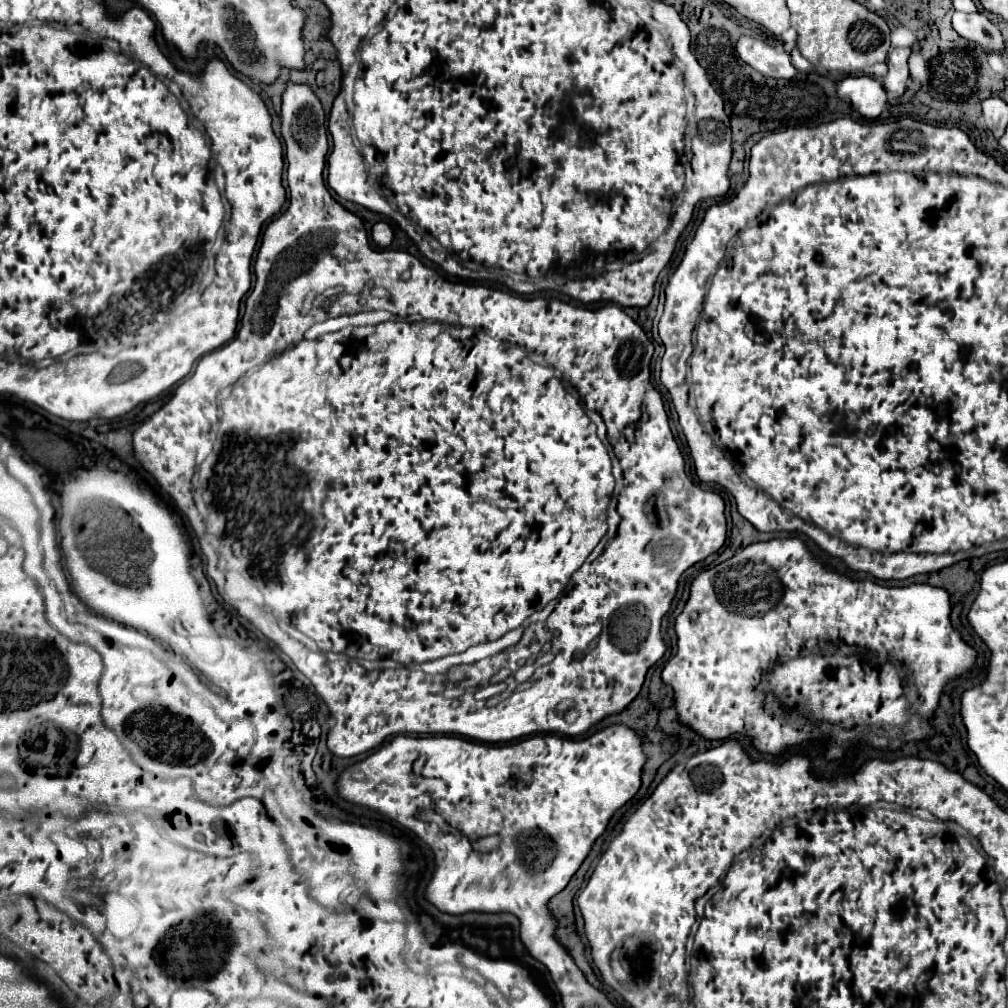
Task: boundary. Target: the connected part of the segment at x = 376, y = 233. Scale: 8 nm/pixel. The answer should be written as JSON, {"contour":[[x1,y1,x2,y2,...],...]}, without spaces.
{"contour":[[378,221,374,227,372,227,372,241,378,245,378,247,388,247,394,239,394,231,392,227,386,223,386,221]]}

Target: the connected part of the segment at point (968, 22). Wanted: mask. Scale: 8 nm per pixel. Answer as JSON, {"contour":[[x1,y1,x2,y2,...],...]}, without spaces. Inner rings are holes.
{"contour":[[956,11,952,17,952,25,964,39,976,41,986,51,1004,49,1004,41,1000,31,992,21,988,21,982,13,960,13]]}

